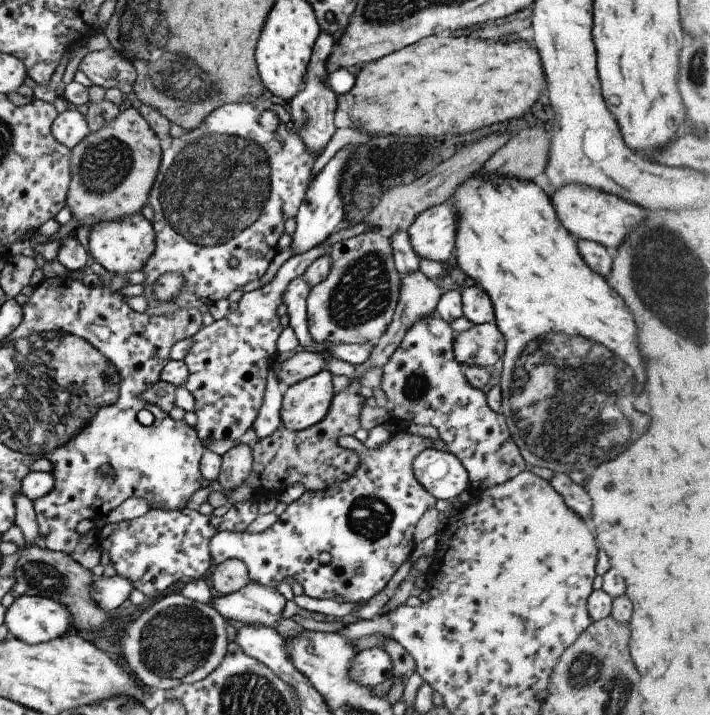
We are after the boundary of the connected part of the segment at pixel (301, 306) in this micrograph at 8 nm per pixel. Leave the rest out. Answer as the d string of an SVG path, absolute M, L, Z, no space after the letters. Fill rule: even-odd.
M302 276L295 277L285 286L285 292L281 296L281 308L288 317L288 325L295 333L302 350L323 350L325 345L315 344L307 332L306 325L306 304L309 287Z

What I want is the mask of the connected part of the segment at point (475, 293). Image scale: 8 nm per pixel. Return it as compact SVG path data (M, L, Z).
M477 285L465 288L460 293L462 316L471 324L480 325L494 322L494 312L486 292Z

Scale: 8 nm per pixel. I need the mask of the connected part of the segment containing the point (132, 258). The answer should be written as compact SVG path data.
M140 212L123 216L115 222L99 222L88 230L83 230L80 237L87 243L95 268L113 275L127 276L130 272L141 270L155 248L155 234L151 223Z

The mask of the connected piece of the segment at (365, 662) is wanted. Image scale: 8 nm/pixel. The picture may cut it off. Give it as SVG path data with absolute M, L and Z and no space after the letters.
M371 647L361 650L351 658L347 676L365 688L373 688L393 678L391 660L383 649Z

